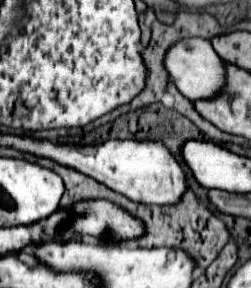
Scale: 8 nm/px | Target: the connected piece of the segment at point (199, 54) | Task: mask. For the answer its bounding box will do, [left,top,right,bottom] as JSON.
[164,38,226,100]

